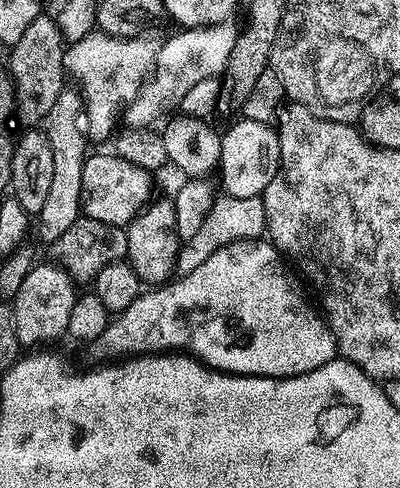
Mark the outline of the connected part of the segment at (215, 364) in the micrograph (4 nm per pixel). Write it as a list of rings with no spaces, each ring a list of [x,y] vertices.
[[[267,238],[239,240],[234,241],[232,244],[221,245],[220,249],[209,255],[209,258],[206,258],[205,262],[202,262],[193,274],[176,279],[168,286],[144,291],[143,295],[137,298],[137,302],[133,302],[133,306],[129,306],[112,319],[110,326],[105,330],[102,343],[104,345],[108,344],[115,352],[123,352],[119,354],[149,354],[156,351],[186,350],[202,360],[207,367],[217,368],[220,372],[229,372],[236,376],[273,376],[282,378],[285,376],[300,376],[306,372],[317,370],[328,364],[330,360],[336,359],[335,336],[331,332],[330,324],[321,315],[320,309],[316,305],[314,308],[307,301],[302,286],[295,284],[294,278],[291,277],[292,269],[289,264],[289,269],[287,269],[286,263],[288,264],[288,261],[285,259],[284,253],[280,252]]]

